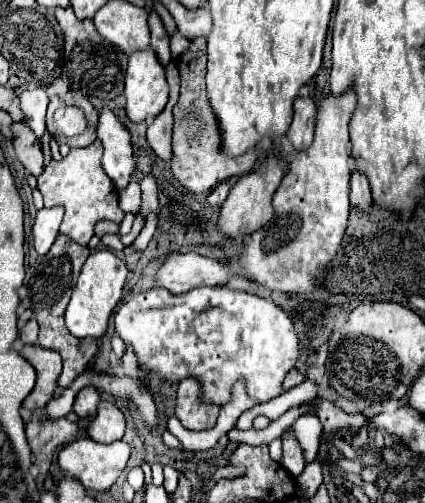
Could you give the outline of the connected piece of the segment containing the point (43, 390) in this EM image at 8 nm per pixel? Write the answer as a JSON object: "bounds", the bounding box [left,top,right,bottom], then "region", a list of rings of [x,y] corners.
{"bounds":[20,344,62,410],"region":[[[38,344],[24,346],[20,350],[20,354],[34,366],[34,370],[38,374],[36,386],[30,392],[30,396],[24,400],[22,406],[26,410],[44,408],[54,398],[54,390],[58,388],[58,376],[62,372],[62,358],[56,350],[46,350]]]}

